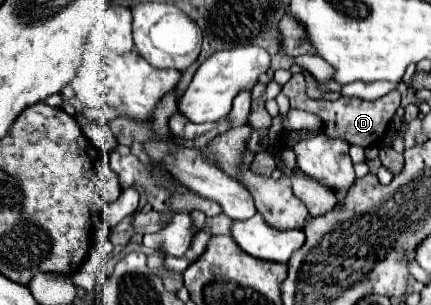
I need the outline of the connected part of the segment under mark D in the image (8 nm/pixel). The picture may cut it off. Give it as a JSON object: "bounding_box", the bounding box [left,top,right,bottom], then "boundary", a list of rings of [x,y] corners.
{"bounding_box":[282,74,400,148],"boundary":[[[292,74],[290,82],[284,84],[284,88],[282,88],[282,94],[286,94],[290,98],[289,102],[292,108],[318,114],[322,118],[322,122],[324,122],[324,128],[322,128],[324,134],[328,134],[332,138],[338,136],[338,138],[346,140],[348,144],[358,144],[358,146],[364,146],[364,148],[376,144],[386,134],[386,130],[390,126],[390,120],[392,120],[392,116],[396,114],[396,110],[400,106],[400,92],[398,90],[392,90],[386,96],[382,96],[378,100],[372,100],[372,102],[360,100],[360,98],[344,98],[344,96],[340,96],[334,102],[310,100],[304,94],[304,76],[302,74]]]}

